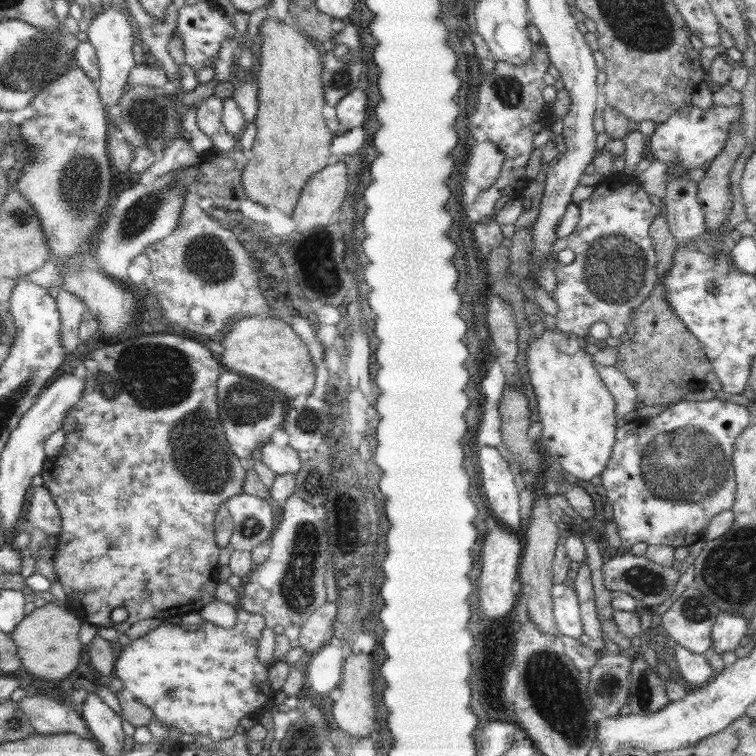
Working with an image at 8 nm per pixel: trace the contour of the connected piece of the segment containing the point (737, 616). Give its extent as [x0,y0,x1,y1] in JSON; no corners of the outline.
[711,611,750,655]

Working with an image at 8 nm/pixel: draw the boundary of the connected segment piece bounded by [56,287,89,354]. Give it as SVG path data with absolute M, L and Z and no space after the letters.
M64 289L60 290L60 294L56 298L57 308L61 315L62 321L62 345L66 349L66 354L72 352L80 343L78 337L78 327L82 321L83 315L89 310L78 295L70 293Z

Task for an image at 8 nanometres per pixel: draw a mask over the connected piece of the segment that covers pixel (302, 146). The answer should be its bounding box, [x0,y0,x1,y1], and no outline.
[241,13,334,217]

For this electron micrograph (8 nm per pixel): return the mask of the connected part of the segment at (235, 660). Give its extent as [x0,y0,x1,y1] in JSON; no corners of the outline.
[114,607,277,742]

